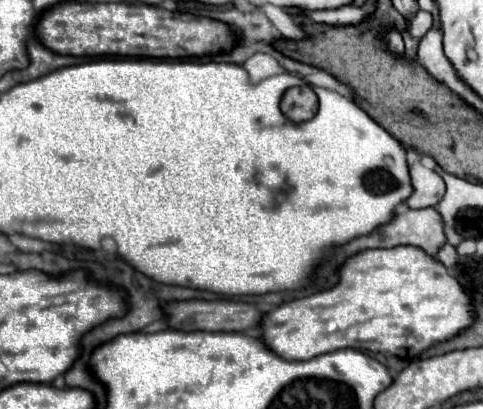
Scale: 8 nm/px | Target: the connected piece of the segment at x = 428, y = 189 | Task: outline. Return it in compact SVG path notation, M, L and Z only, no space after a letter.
M421 164L411 166L411 180L413 180L413 196L407 200L411 208L429 208L435 206L445 194L445 182L435 172Z

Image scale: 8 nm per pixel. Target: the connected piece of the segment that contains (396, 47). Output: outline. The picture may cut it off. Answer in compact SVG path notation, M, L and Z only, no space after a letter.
M389 30L389 32L385 32L385 34L383 34L383 38L387 40L389 50L391 50L395 56L403 56L405 46L403 46L403 38L401 38L401 34L399 34L397 30Z

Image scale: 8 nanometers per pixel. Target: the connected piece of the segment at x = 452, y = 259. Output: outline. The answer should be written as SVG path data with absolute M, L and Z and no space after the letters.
M445 244L439 252L437 252L437 260L443 262L447 268L455 268L457 266L457 248L451 244Z

